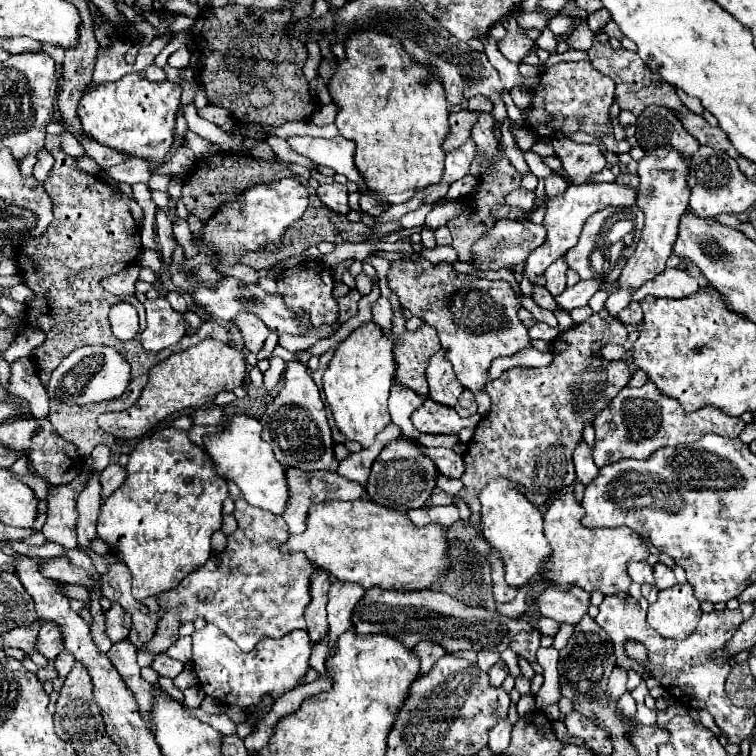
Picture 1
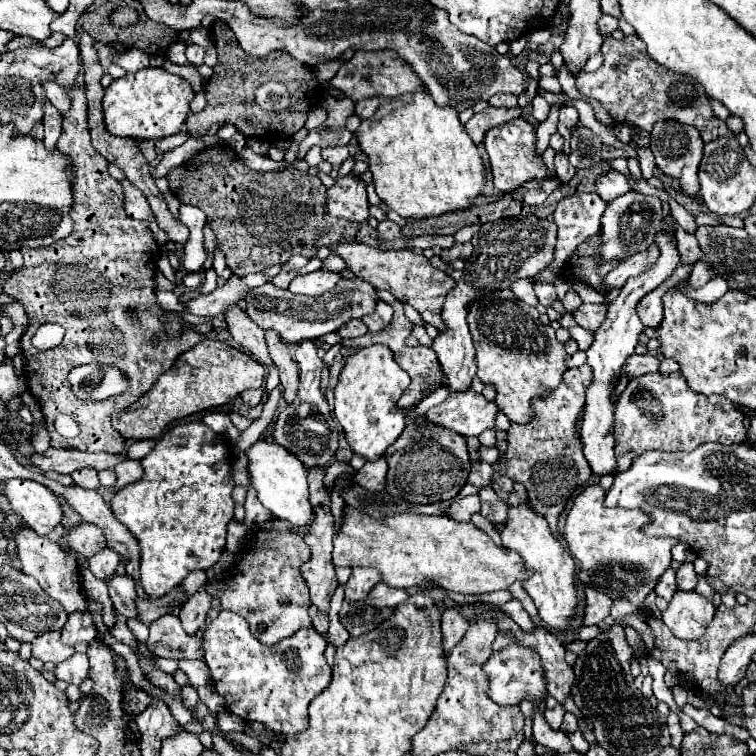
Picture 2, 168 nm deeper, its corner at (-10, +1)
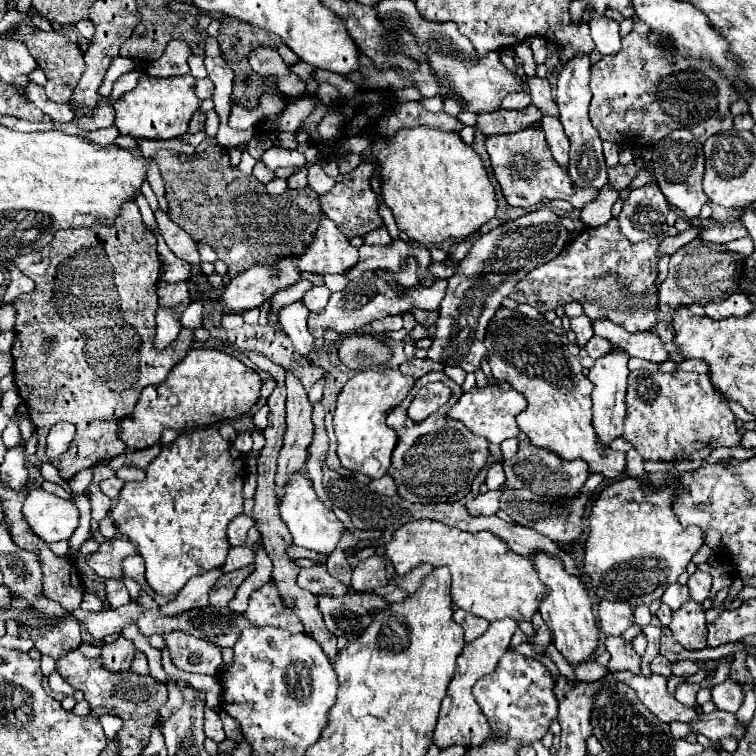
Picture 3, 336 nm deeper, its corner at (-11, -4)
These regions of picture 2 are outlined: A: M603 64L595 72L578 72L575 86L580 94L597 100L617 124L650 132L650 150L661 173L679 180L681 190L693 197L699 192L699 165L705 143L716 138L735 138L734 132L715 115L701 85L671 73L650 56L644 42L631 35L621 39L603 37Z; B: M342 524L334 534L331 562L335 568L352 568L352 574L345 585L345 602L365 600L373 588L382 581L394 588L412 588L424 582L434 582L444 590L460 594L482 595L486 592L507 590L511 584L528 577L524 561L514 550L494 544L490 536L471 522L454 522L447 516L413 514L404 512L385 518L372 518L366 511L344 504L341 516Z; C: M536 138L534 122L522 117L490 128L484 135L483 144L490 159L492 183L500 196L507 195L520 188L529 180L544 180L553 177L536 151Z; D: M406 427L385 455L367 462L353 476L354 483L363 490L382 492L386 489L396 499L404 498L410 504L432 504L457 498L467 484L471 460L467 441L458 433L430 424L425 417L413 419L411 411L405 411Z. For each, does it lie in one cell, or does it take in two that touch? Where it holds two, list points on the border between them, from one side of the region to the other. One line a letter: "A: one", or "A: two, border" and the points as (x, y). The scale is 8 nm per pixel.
A: two, border (651, 132), (650, 130), (658, 120), (676, 119), (691, 125), (698, 132), (704, 143)
B: two, border (352, 568), (356, 566), (373, 567), (381, 580)
C: one
D: two, border (385, 455), (387, 463), (385, 488)

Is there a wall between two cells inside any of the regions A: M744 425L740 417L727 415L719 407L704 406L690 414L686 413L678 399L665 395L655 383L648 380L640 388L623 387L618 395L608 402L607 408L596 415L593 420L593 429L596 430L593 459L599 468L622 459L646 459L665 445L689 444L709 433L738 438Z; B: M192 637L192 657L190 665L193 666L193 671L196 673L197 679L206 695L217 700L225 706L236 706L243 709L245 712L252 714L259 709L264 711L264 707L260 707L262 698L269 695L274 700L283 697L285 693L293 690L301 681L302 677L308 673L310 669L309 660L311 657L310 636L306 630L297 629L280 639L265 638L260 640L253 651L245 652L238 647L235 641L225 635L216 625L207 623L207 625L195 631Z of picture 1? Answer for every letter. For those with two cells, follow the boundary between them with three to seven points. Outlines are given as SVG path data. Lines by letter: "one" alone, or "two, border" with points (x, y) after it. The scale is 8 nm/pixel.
A: one
B: one

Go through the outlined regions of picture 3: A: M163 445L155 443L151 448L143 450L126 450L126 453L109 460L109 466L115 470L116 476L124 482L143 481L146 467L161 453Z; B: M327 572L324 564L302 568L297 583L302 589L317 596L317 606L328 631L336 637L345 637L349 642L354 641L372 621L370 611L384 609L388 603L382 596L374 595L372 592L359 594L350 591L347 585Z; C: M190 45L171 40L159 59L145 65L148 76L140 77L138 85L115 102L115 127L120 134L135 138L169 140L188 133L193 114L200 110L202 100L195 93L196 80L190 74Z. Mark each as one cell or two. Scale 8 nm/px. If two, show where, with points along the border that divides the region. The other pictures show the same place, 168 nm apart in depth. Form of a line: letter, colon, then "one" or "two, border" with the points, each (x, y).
A: two, border (145, 470), (136, 465), (123, 464), (115, 471)
B: two, border (350, 591), (338, 596), (323, 594), (317, 597)
C: two, border (190, 74), (166, 77), (148, 76)

